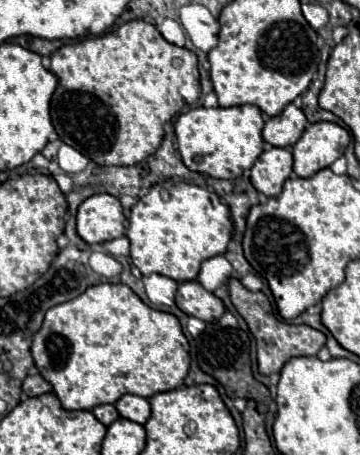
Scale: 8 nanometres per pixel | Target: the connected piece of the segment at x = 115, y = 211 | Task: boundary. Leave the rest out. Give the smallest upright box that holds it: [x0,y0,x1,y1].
[77,193,125,243]

